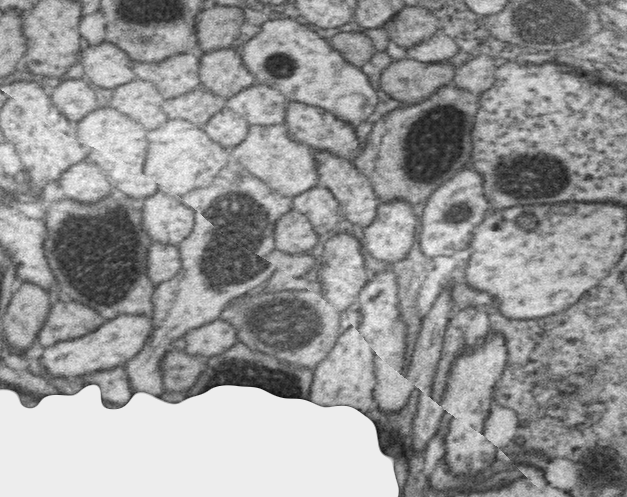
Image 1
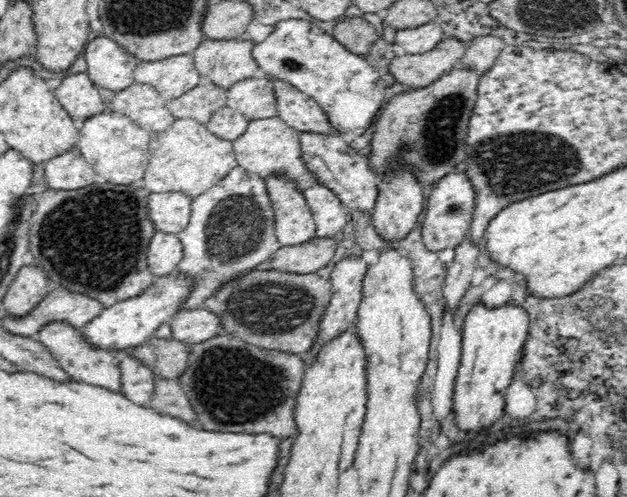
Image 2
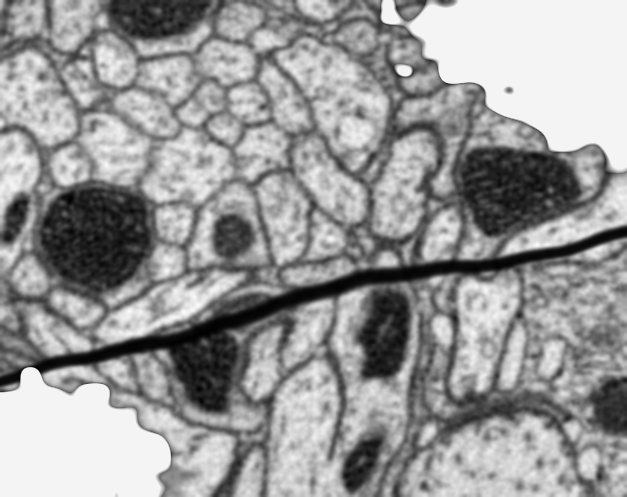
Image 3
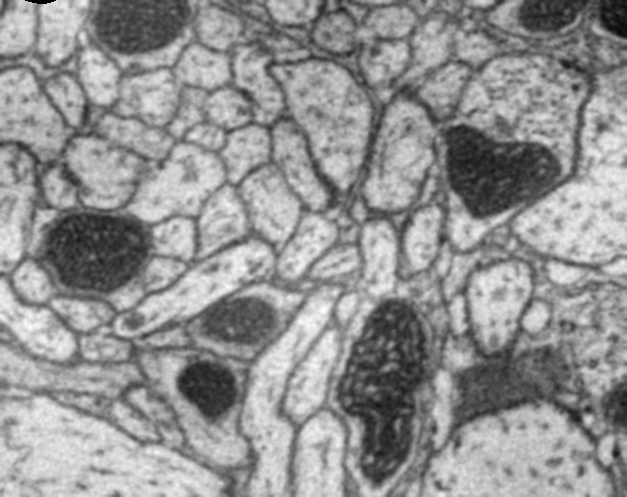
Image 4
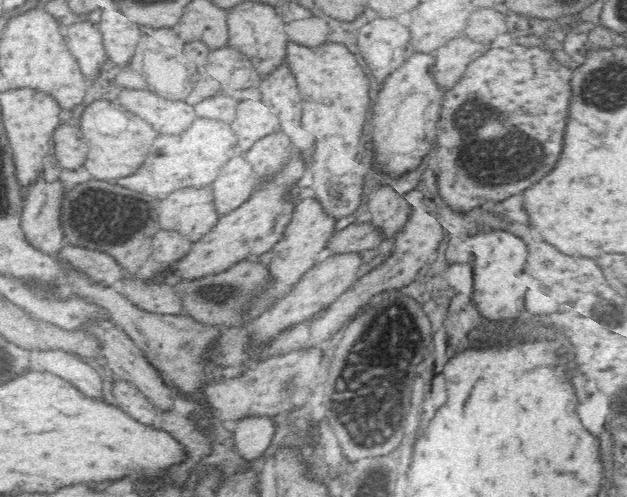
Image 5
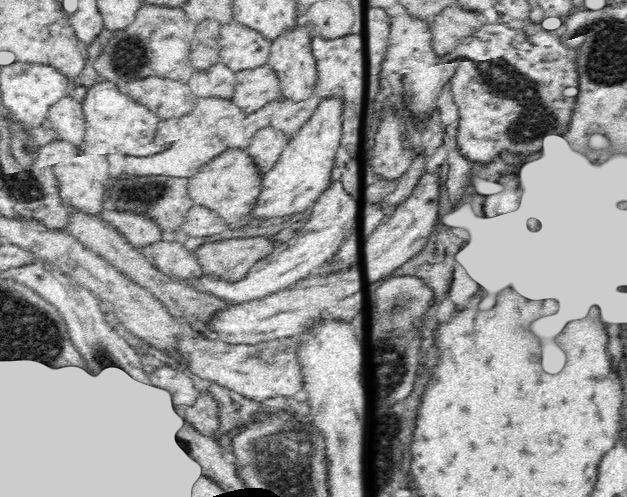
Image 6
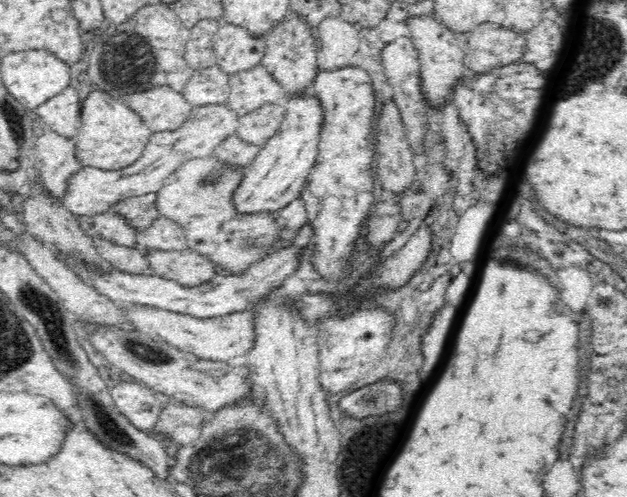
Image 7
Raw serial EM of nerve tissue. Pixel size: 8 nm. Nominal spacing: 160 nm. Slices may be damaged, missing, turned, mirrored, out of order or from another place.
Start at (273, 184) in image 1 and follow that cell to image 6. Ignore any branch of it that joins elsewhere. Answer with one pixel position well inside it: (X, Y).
(255, 89)

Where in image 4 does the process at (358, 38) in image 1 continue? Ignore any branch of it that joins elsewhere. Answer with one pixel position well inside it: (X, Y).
(334, 32)

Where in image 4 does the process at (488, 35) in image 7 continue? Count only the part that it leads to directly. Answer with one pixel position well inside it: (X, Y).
(441, 94)

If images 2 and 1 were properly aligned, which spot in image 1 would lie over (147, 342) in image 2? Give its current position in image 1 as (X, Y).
(147, 345)

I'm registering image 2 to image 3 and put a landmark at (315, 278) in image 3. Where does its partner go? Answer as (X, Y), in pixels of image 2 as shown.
(314, 252)

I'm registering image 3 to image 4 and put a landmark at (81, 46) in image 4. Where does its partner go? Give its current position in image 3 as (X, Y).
(98, 16)

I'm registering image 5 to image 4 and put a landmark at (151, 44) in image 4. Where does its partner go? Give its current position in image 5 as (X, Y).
(159, 9)

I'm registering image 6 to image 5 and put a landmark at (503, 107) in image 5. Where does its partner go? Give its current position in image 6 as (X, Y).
(523, 80)

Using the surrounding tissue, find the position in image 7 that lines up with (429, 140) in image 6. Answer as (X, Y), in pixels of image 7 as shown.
(440, 173)

